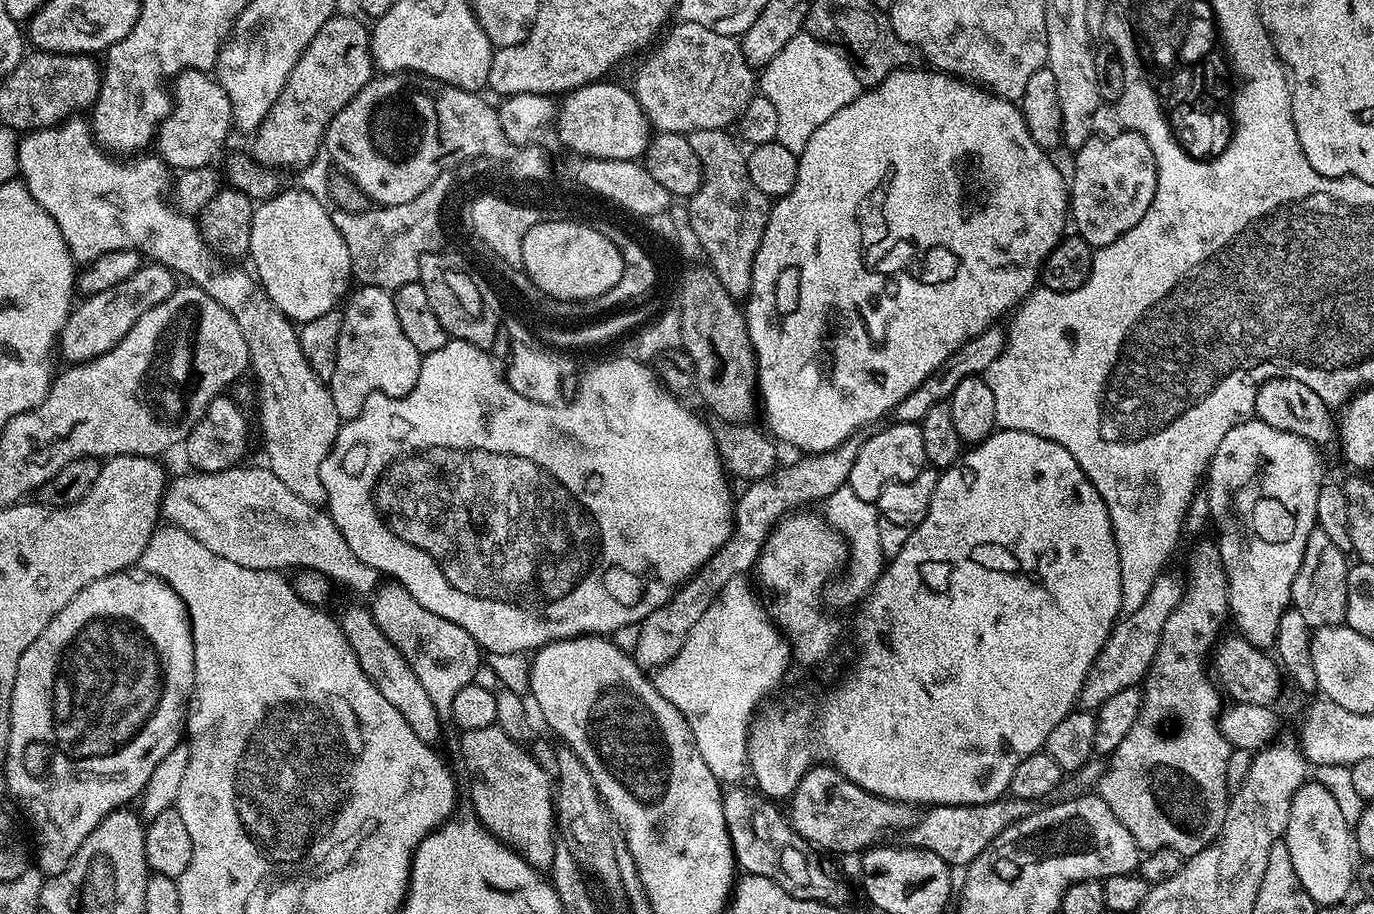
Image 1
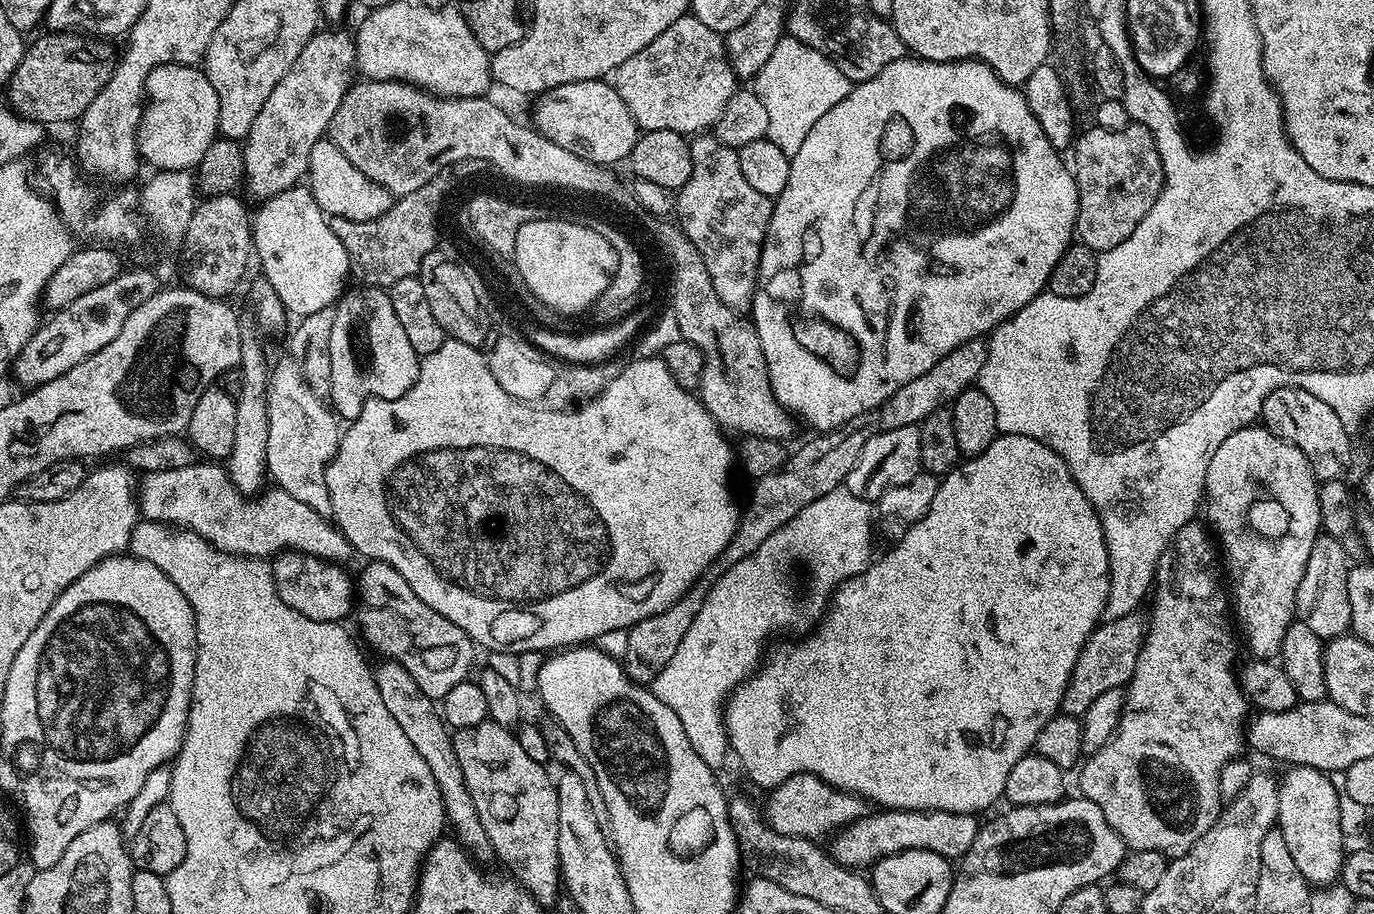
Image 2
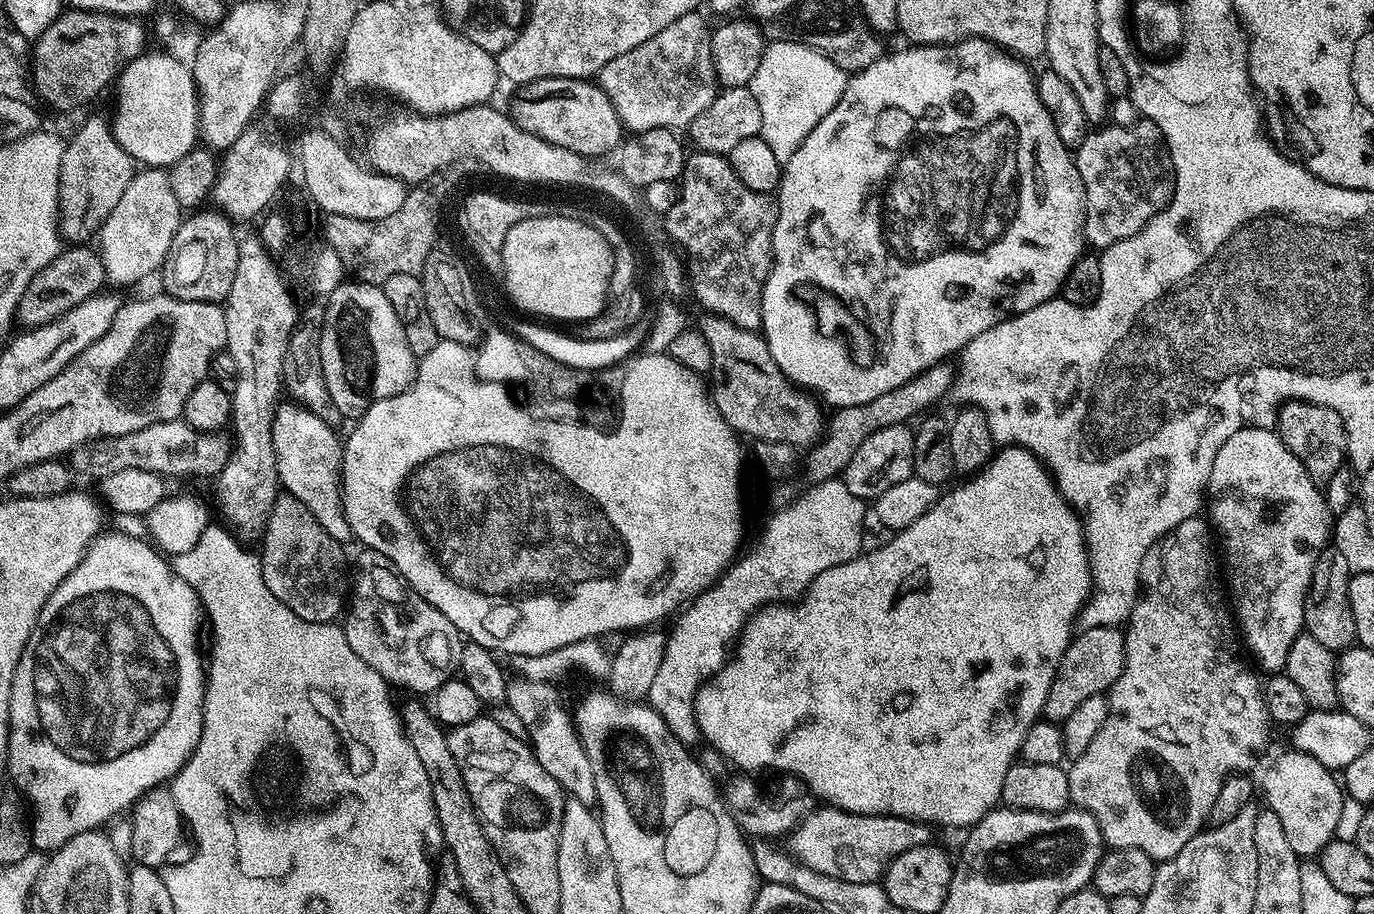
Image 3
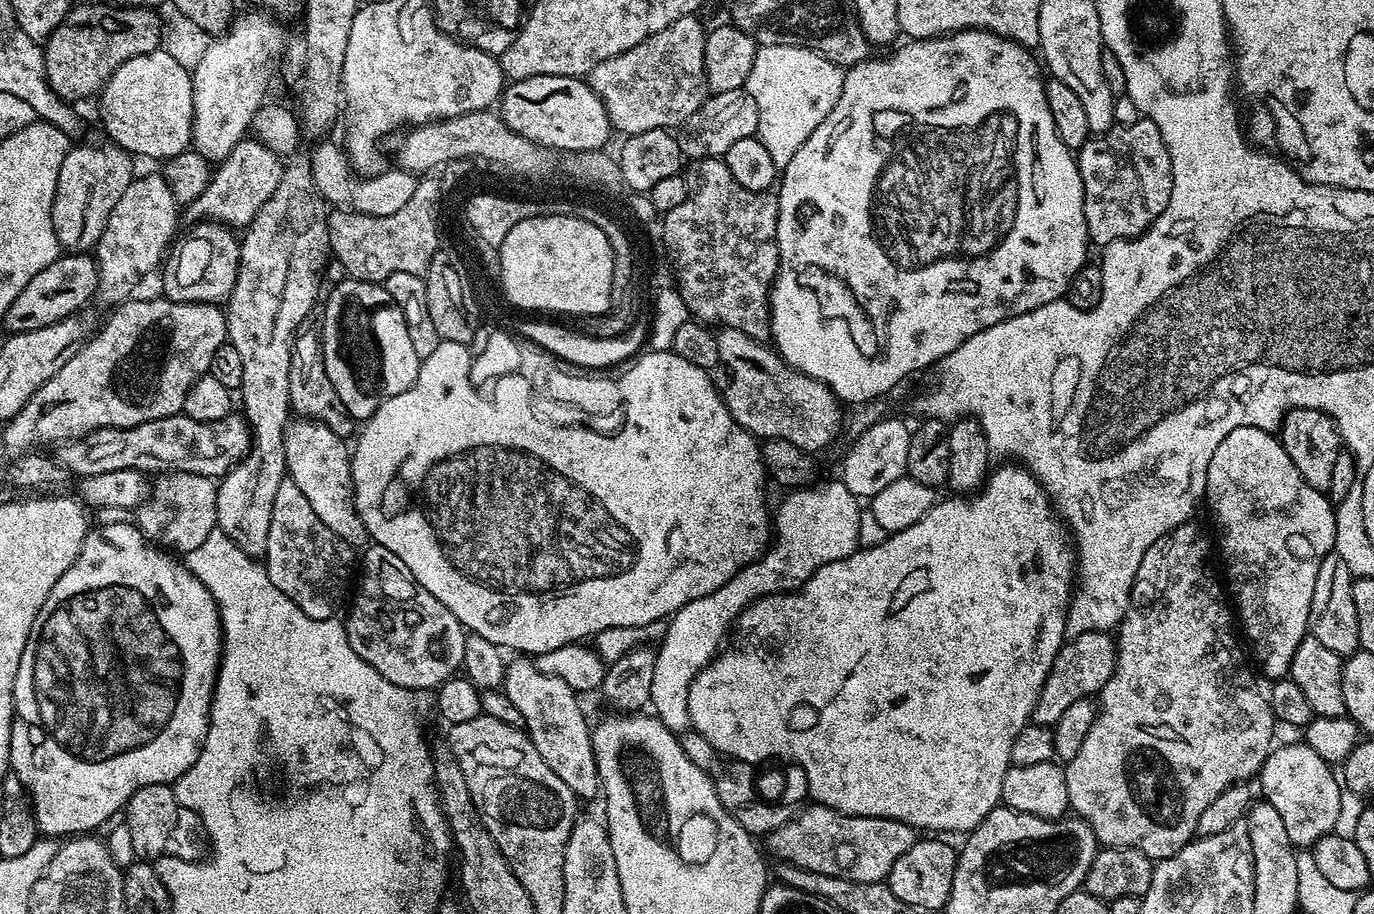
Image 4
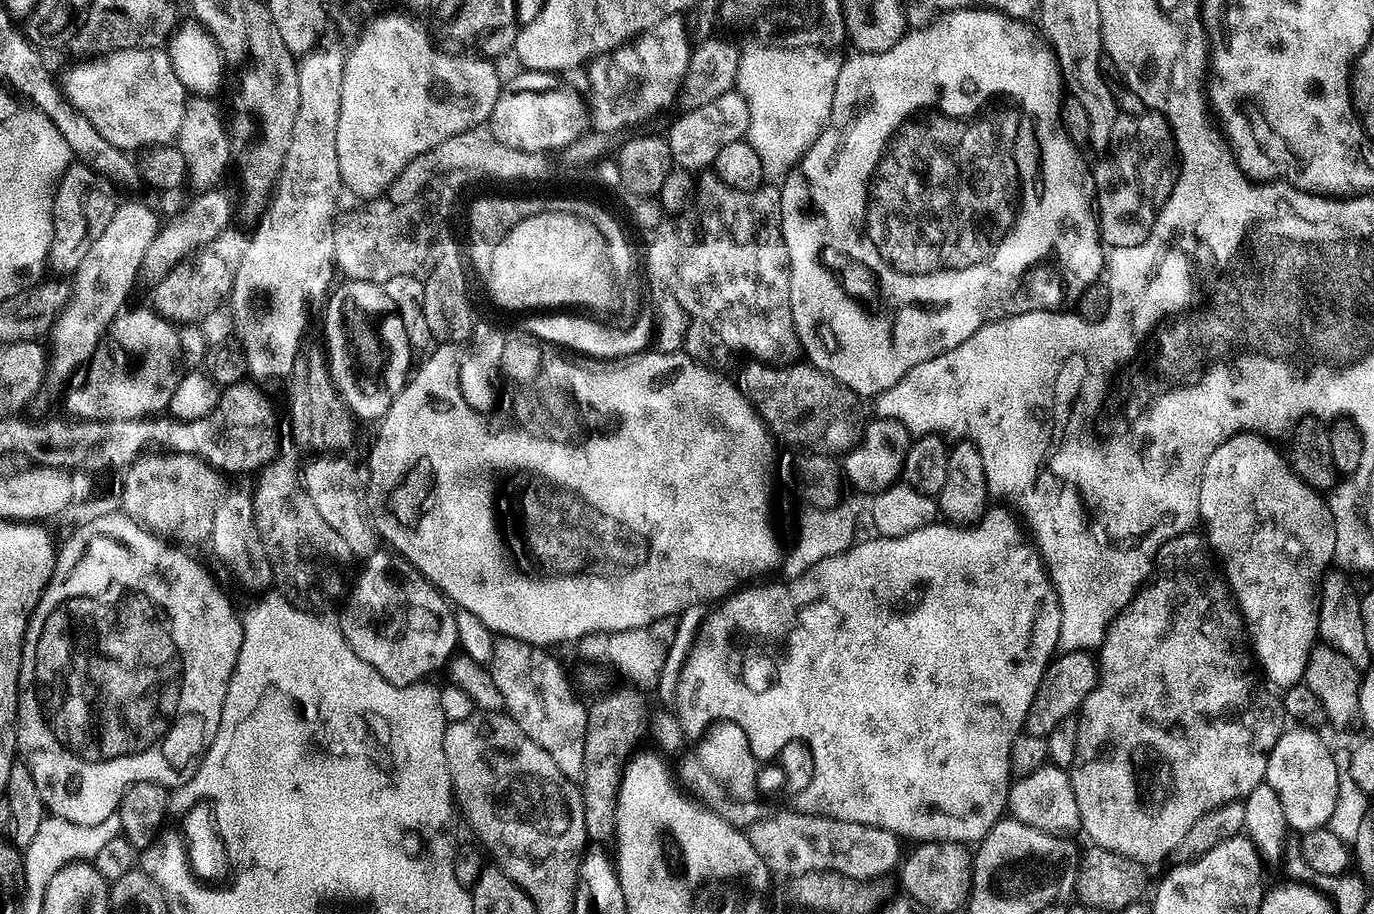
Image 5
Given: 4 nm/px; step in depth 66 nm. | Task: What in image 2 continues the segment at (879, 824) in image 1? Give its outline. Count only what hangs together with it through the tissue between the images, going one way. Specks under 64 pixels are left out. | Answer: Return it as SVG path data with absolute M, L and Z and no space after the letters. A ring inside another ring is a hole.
M799 772L786 778L786 782L771 789L767 796L768 805L762 808L762 815L769 826L780 834L813 842L819 841L819 836L831 837L870 812L869 805L861 796L843 792L841 788L830 786L825 780L809 772Z

